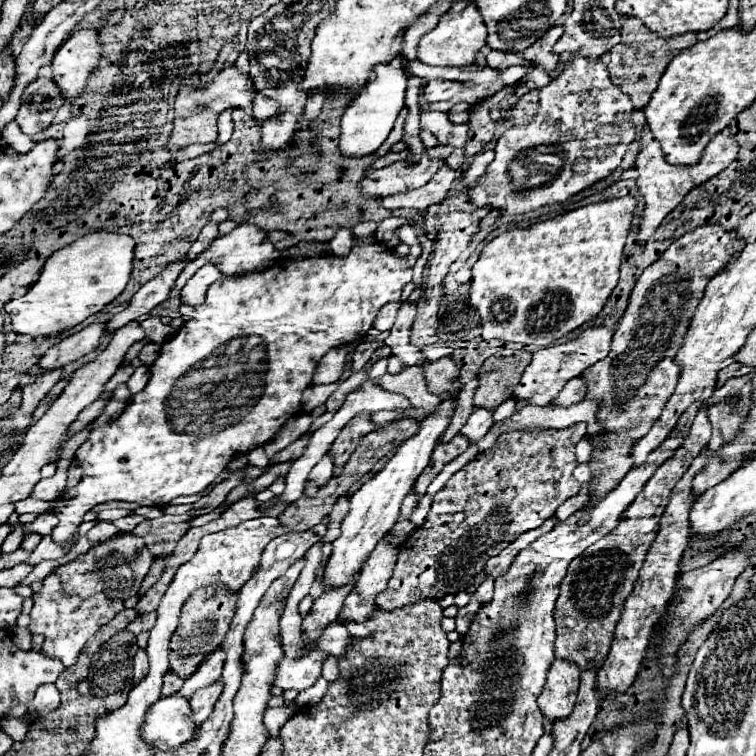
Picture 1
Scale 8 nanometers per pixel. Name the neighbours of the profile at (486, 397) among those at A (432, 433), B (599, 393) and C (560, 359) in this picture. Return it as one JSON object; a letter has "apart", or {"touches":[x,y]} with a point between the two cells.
{"A":"apart","B":"apart","C":{"touches":[521,376]}}

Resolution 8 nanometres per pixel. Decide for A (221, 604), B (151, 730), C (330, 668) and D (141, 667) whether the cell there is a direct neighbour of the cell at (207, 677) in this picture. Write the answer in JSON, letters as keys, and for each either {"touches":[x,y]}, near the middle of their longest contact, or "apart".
{"A":{"touches":[201,663]},"B":{"touches":[181,696]},"C":"apart","D":"apart"}

